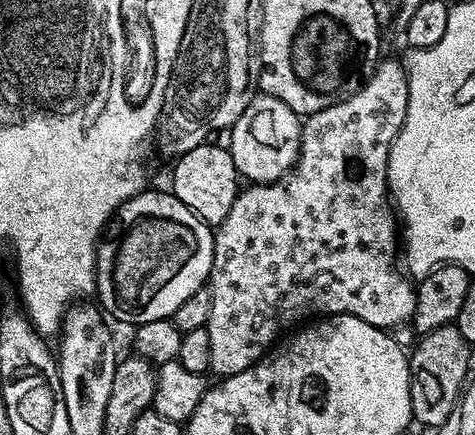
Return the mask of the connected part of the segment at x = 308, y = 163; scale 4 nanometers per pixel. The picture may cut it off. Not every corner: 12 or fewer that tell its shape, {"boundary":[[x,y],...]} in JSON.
{"boundary":[[401,61],[309,115],[214,230],[215,375],[291,328],[407,325]]}

